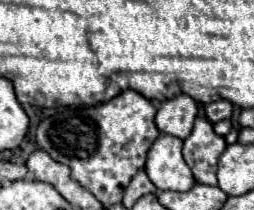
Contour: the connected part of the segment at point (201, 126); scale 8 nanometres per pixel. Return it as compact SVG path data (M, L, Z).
M196 118L192 134L184 140L184 160L190 166L194 180L200 184L216 186L216 168L218 158L226 150L226 142L222 136L218 136L212 128L212 124L206 118Z

